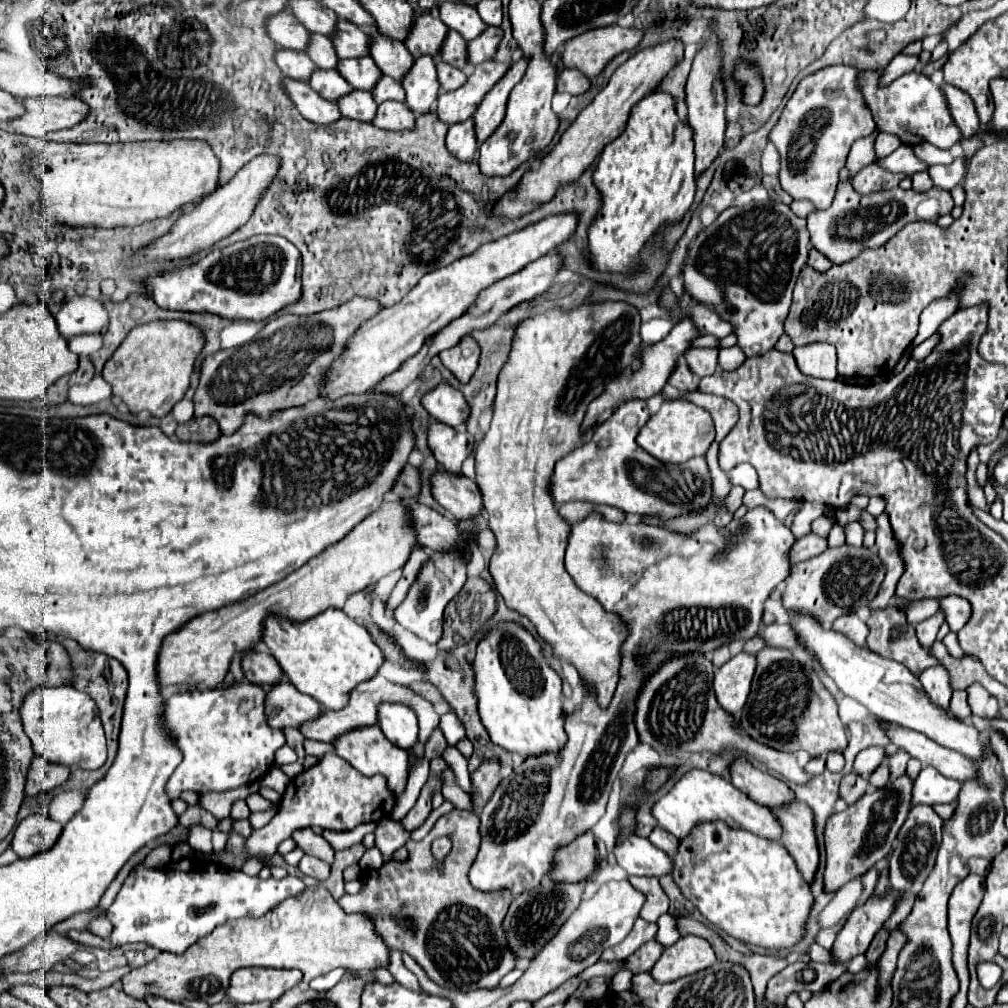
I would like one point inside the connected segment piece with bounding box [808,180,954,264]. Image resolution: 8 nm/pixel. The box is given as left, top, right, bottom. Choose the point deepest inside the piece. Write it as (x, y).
(855, 221)

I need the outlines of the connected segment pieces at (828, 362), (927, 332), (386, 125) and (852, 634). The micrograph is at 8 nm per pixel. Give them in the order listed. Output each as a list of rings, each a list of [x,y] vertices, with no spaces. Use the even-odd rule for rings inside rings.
[[[808,344],[804,348],[794,348],[794,358],[802,374],[822,380],[836,380],[837,353],[832,344]]]
[[[954,296],[948,300],[934,300],[920,316],[920,330],[912,342],[913,348],[921,344],[924,338],[930,338],[932,334],[936,334],[942,322],[950,318],[956,312],[956,308],[958,308],[958,300]]]
[[[388,100],[388,102],[378,106],[378,114],[376,114],[374,126],[382,128],[382,130],[392,130],[392,132],[414,130],[416,116],[404,104],[396,104],[396,102]]]
[[[852,614],[852,616],[840,616],[840,618],[834,622],[834,628],[836,628],[838,632],[844,632],[854,644],[858,644],[858,646],[864,646],[864,644],[866,644],[868,626],[866,626],[866,622],[862,622],[856,614]]]

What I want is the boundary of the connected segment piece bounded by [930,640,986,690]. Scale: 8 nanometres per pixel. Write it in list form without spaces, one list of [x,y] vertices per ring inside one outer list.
[[[936,640],[930,649],[932,655],[948,670],[950,674],[950,686],[954,690],[966,690],[972,682],[982,682],[982,674],[986,672],[984,666],[976,658],[964,658],[956,660],[950,658],[946,652],[946,646],[942,641]]]

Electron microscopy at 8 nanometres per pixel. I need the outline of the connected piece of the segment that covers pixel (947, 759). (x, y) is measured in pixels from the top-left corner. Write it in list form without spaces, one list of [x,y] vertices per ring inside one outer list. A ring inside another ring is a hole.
[[[878,720],[878,724],[882,724],[886,738],[896,748],[906,750],[910,754],[910,758],[916,758],[922,764],[934,766],[940,774],[944,774],[948,778],[956,778],[958,782],[964,782],[964,780],[970,780],[972,776],[976,776],[976,764],[972,760],[968,760],[964,754],[948,750],[940,744],[932,744],[932,740],[928,740],[926,736],[920,736],[898,724],[890,724],[886,720]]]

